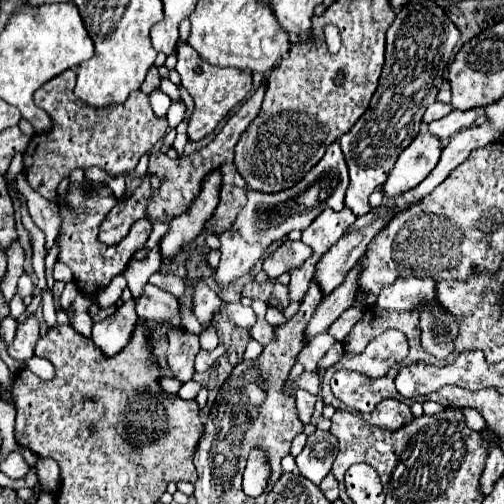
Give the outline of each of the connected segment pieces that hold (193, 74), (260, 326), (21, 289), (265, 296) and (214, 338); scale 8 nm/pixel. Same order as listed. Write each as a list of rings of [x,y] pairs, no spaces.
[[[178,41],[176,45],[178,63],[176,71],[182,79],[182,87],[192,95],[194,99],[194,113],[188,121],[188,137],[192,141],[200,141],[208,133],[214,131],[214,127],[250,93],[252,89],[252,75],[248,71],[232,71],[232,67],[212,67],[210,63],[204,63],[200,55],[188,45]]]
[[[264,319],[256,321],[256,325],[250,329],[250,335],[260,343],[260,345],[268,345],[274,341],[274,327],[268,325]]]
[[[24,273],[24,275],[18,279],[18,293],[20,293],[21,298],[24,299],[26,296],[30,296],[33,293],[34,288],[35,286],[28,273]]]
[[[246,283],[242,287],[242,297],[250,297],[250,299],[260,299],[260,301],[268,301],[272,295],[272,285],[270,283]]]
[[[208,323],[202,325],[202,333],[200,333],[200,349],[204,351],[212,351],[218,347],[218,335],[216,335],[216,323]]]

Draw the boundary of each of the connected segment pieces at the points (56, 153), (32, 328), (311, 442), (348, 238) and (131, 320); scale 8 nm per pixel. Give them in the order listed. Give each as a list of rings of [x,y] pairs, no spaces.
[[[72,69],[56,75],[34,93],[34,101],[54,121],[50,133],[32,137],[24,153],[24,175],[34,191],[46,199],[56,199],[56,189],[64,177],[76,167],[98,165],[110,175],[128,173],[136,167],[138,159],[148,153],[166,133],[166,119],[158,119],[142,91],[132,91],[126,103],[116,107],[88,107],[88,103],[74,95],[76,73]]]
[[[30,317],[26,323],[18,325],[16,337],[12,341],[12,345],[8,347],[8,355],[12,359],[30,359],[34,355],[34,347],[38,341],[38,319]]]
[[[316,431],[308,437],[304,451],[296,457],[300,475],[320,485],[320,481],[330,473],[332,463],[338,455],[338,441],[330,431]]]
[[[376,219],[368,227],[346,233],[340,241],[334,243],[334,247],[318,263],[314,275],[314,281],[320,285],[324,295],[328,295],[334,287],[338,287],[344,281],[348,271],[366,253],[368,243],[384,229],[386,223],[388,219]]]
[[[130,299],[120,309],[116,309],[116,313],[112,313],[108,319],[92,327],[92,341],[106,357],[112,357],[128,345],[136,325],[138,315],[134,311],[134,301]]]

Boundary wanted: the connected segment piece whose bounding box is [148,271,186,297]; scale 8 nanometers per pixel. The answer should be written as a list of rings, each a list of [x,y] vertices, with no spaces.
[[[162,271],[154,273],[154,275],[148,279],[148,283],[156,285],[156,287],[162,287],[164,291],[168,291],[168,293],[172,293],[172,295],[176,295],[176,297],[186,291],[186,287],[184,287],[182,281],[184,281],[184,279],[174,277],[174,275],[170,275],[170,273],[162,273]]]

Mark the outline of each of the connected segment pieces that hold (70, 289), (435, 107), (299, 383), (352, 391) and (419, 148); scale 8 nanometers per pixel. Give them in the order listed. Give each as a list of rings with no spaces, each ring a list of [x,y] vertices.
[[[74,280],[69,281],[60,296],[60,303],[62,309],[67,309],[70,304],[74,301],[74,299],[78,296],[79,291],[78,287],[76,287],[76,282]]]
[[[434,101],[434,103],[426,109],[422,121],[428,125],[428,123],[432,123],[432,121],[436,121],[436,119],[442,119],[442,117],[448,115],[450,111],[452,111],[450,105],[444,105],[444,103],[440,103],[440,101]]]
[[[302,373],[302,375],[296,379],[296,387],[306,389],[306,391],[312,393],[312,395],[318,395],[320,389],[319,375],[316,375],[316,373]]]
[[[394,365],[388,375],[378,377],[378,379],[368,379],[362,373],[356,371],[336,371],[332,377],[332,393],[346,403],[348,407],[354,407],[360,413],[370,413],[382,399],[398,399],[408,405],[412,405],[412,399],[404,399],[396,387],[394,387],[394,377],[400,365]]]
[[[422,129],[420,135],[400,153],[394,169],[384,183],[386,197],[398,197],[416,187],[436,167],[442,153],[442,143],[430,131]]]

